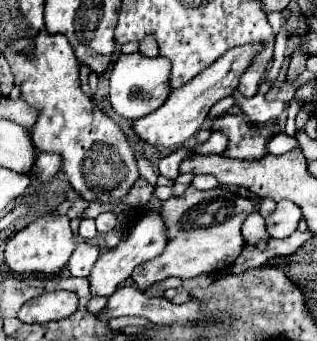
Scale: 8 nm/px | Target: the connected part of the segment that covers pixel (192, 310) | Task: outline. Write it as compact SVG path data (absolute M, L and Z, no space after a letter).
M119 287L115 295L109 297L103 313L97 313L97 319L109 321L123 315L139 315L151 323L177 323L177 321L199 321L199 301L189 301L183 305L169 303L165 297L147 297L135 287Z

